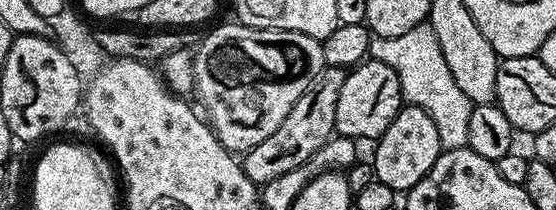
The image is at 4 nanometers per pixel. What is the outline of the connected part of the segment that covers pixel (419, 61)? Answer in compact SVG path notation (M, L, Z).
M429 21L400 33L400 37L377 37L370 40L369 58L388 65L400 77L402 98L411 107L424 109L432 121L436 121L436 133L440 133L440 145L448 151L460 149L468 144L468 117L472 117L475 103L460 90L444 61L444 52L440 50L440 41L432 33Z

